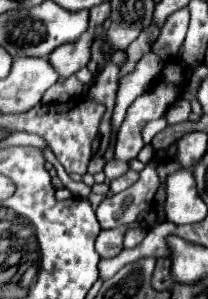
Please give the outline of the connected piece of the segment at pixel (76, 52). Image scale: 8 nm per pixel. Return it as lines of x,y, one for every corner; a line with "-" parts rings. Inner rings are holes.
84,32
80,38
76,38
74,42
62,44
60,48
56,48
48,56
52,66
60,72
60,82
66,80
68,76
72,76
74,72
78,72
82,66
86,66
90,62
92,42
94,42
94,38
88,32

